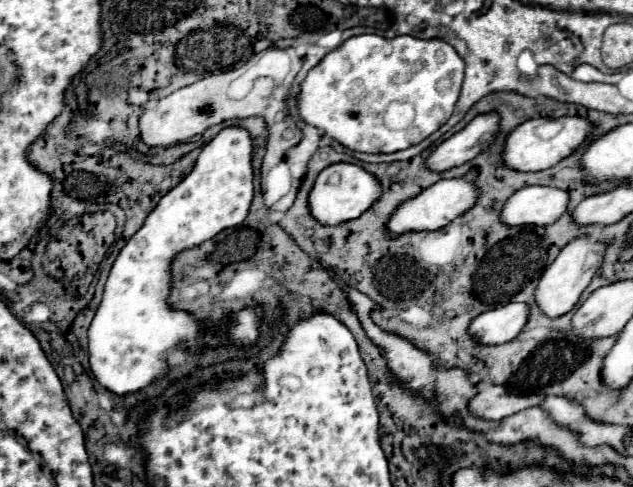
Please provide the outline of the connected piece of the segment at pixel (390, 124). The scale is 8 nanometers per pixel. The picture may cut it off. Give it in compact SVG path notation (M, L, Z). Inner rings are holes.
M355 35L327 53L301 85L299 115L351 151L393 153L421 143L453 113L465 61L443 39Z

